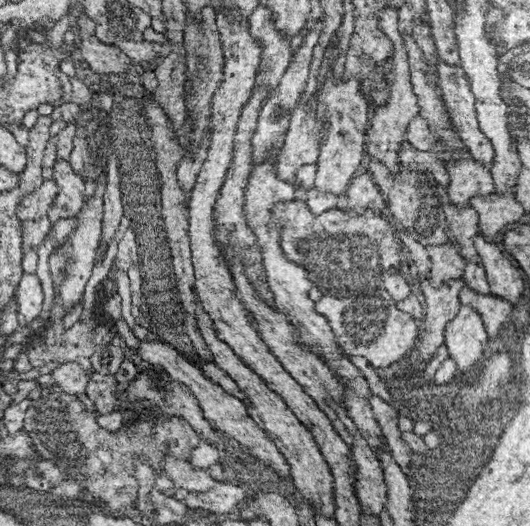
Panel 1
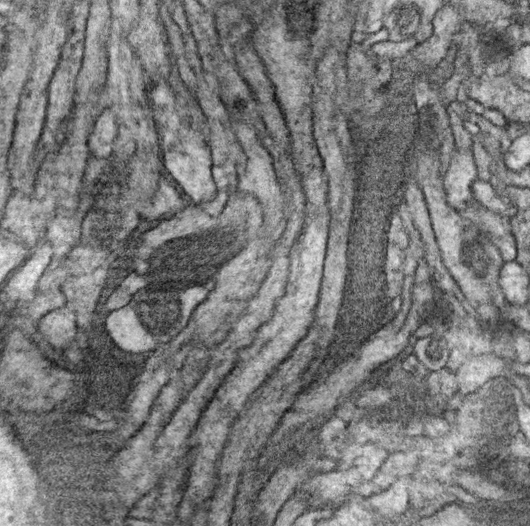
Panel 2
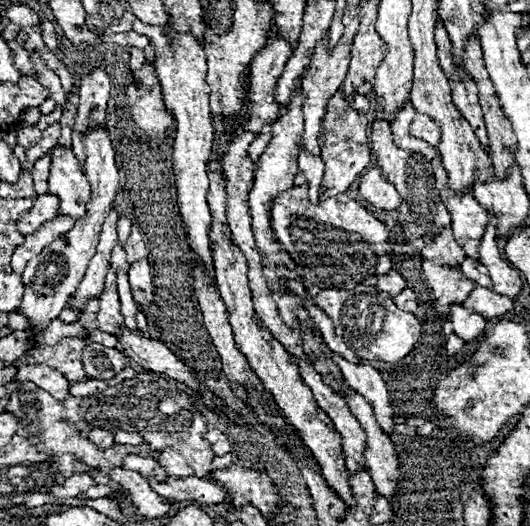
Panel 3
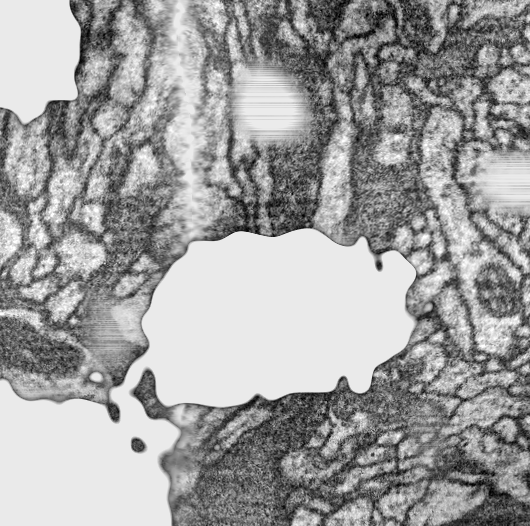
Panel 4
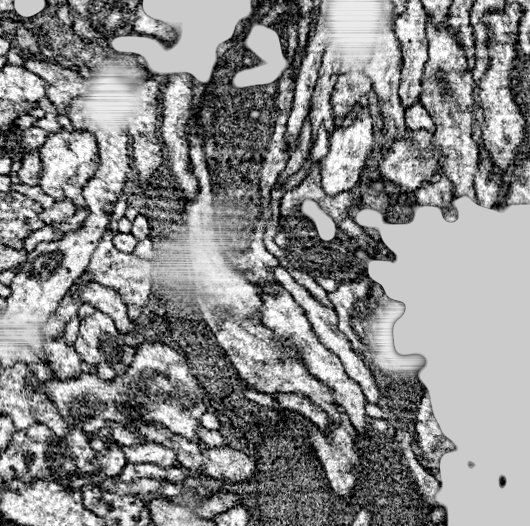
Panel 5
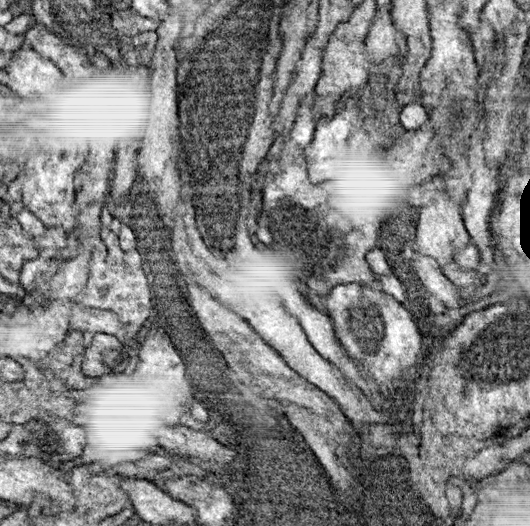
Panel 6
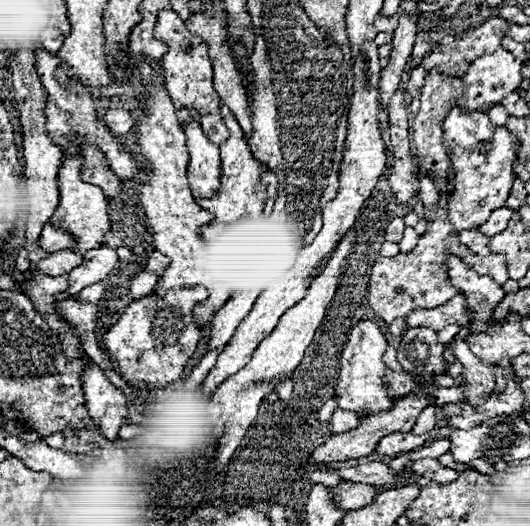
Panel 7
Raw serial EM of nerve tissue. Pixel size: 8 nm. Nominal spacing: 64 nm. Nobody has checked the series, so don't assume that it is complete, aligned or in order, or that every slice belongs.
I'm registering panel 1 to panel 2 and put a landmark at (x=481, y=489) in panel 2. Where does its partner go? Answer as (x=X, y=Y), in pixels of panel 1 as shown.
(x=60, y=477)

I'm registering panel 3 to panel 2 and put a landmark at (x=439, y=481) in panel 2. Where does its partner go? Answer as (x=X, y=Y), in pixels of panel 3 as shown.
(x=103, y=487)

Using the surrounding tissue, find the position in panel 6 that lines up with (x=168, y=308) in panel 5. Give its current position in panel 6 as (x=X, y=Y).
(x=167, y=317)

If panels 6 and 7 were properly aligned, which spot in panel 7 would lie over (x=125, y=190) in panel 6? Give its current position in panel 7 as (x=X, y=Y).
(x=396, y=188)

